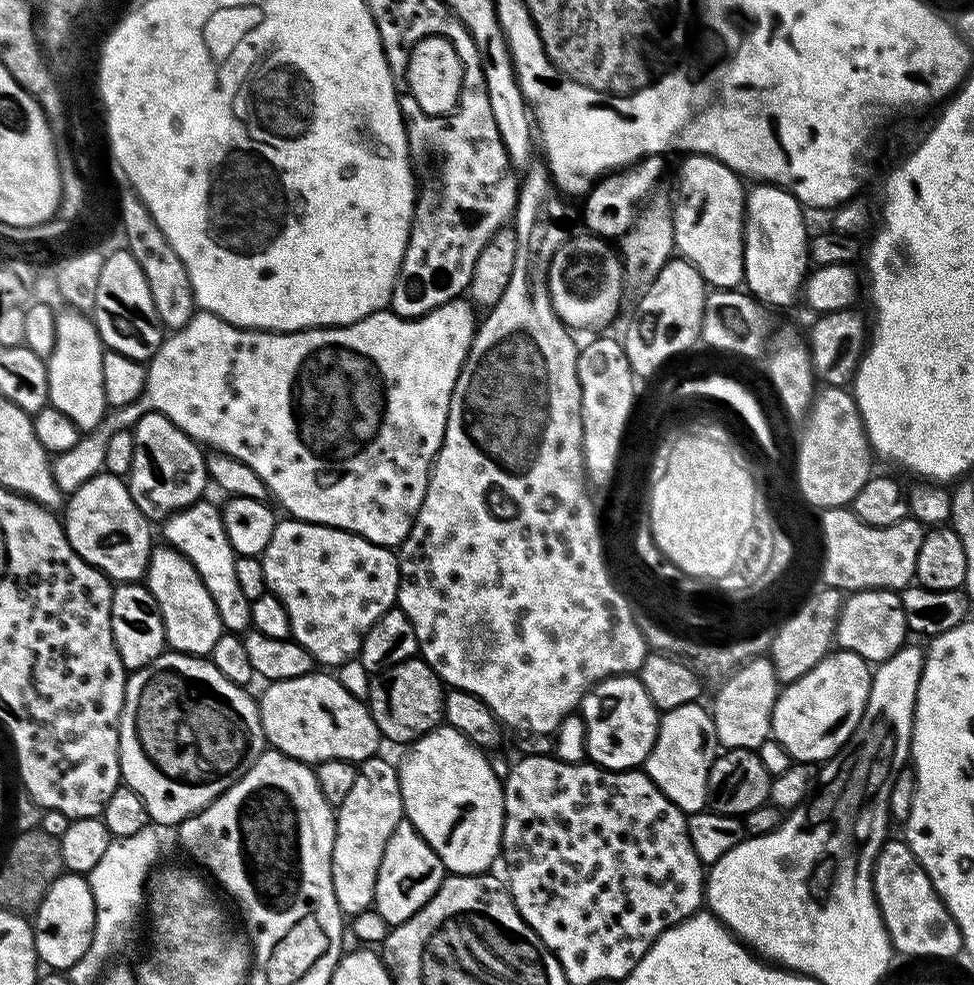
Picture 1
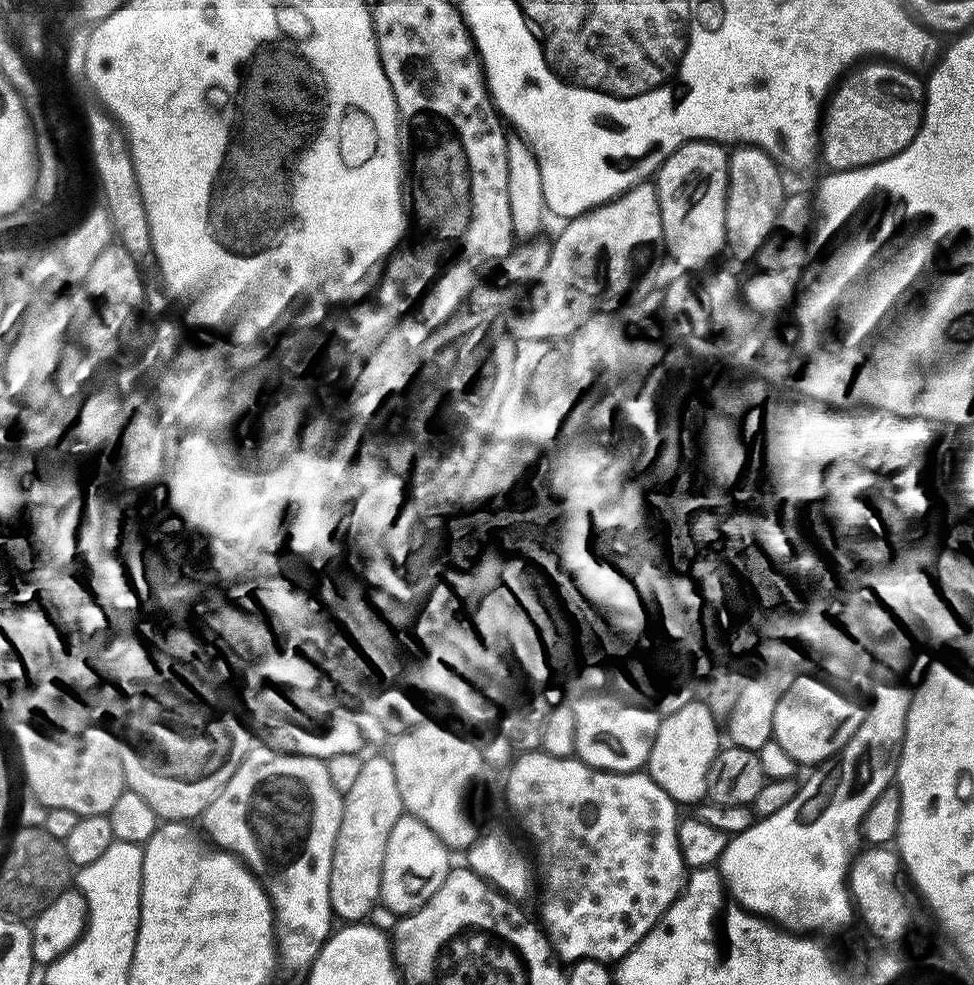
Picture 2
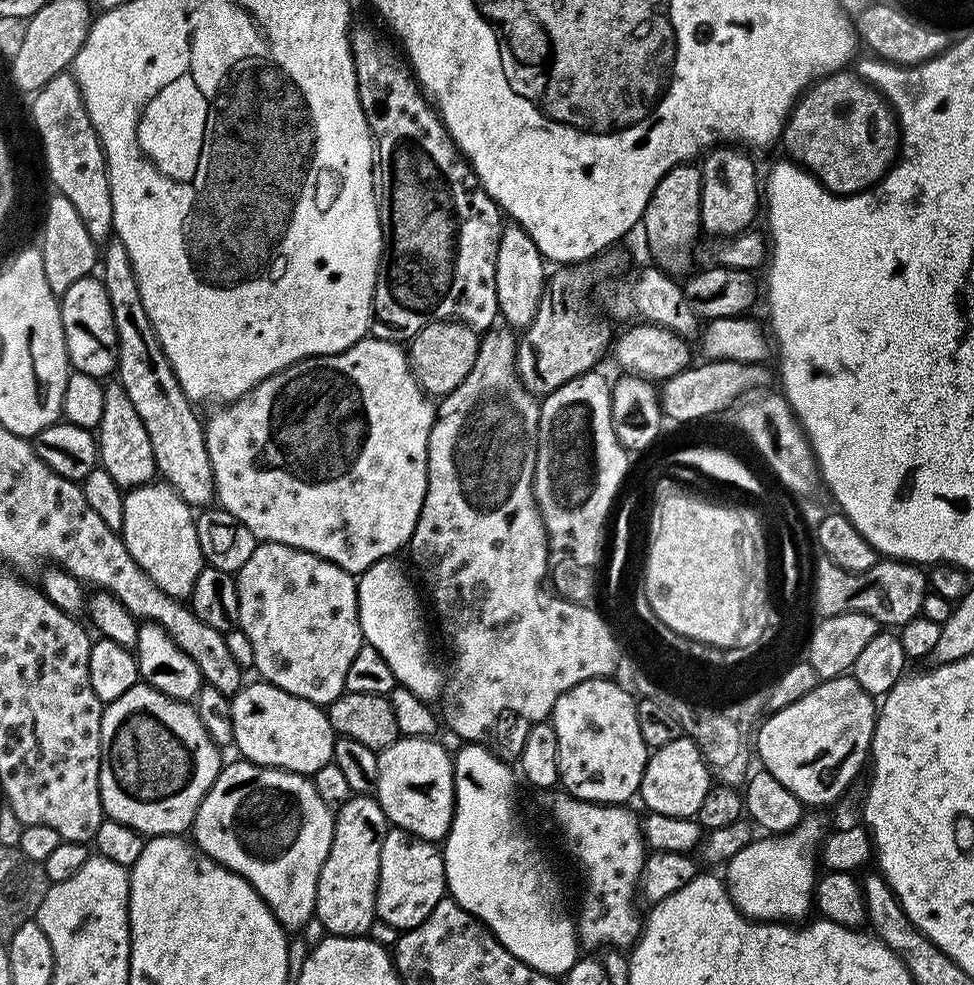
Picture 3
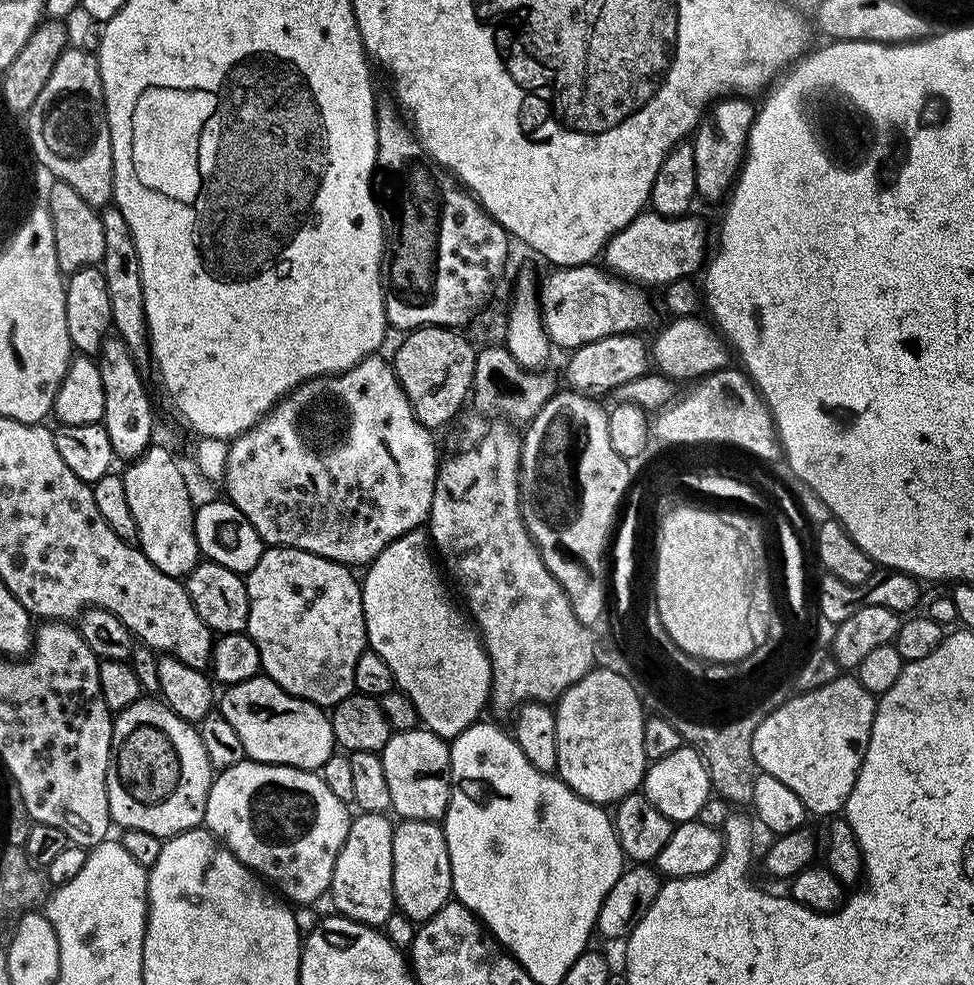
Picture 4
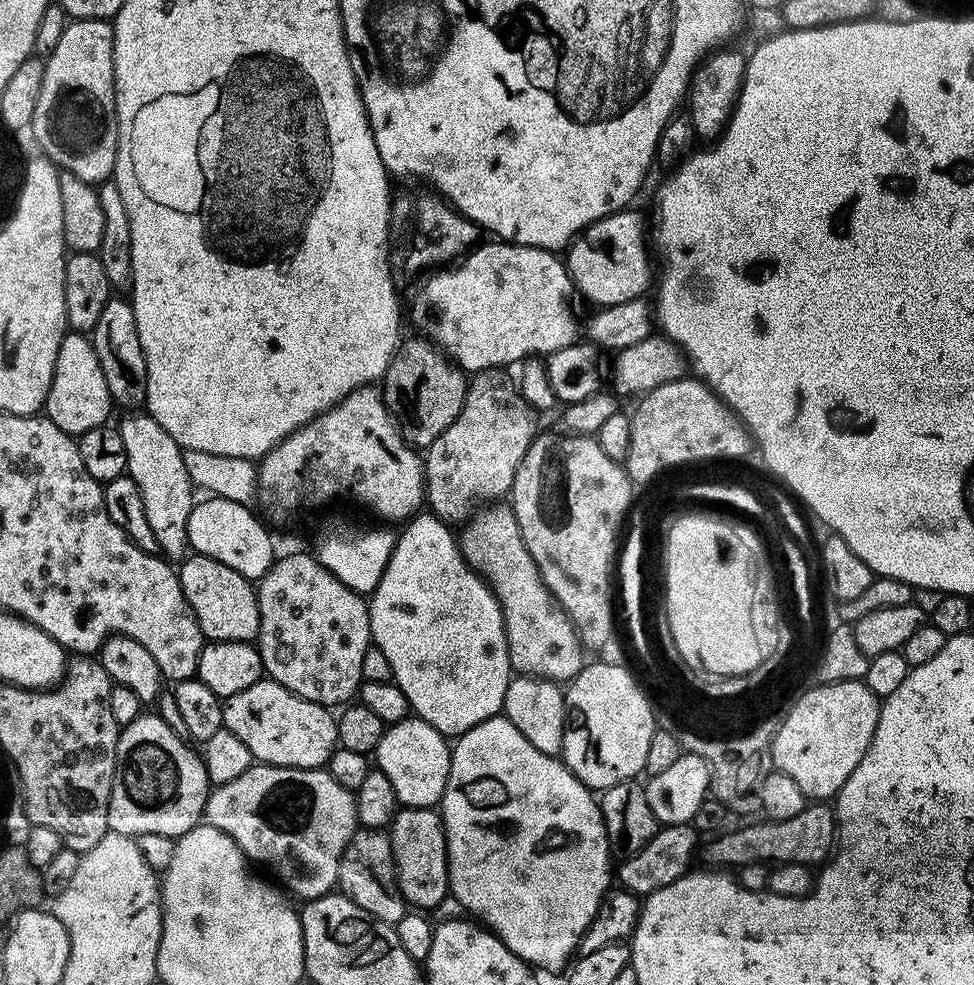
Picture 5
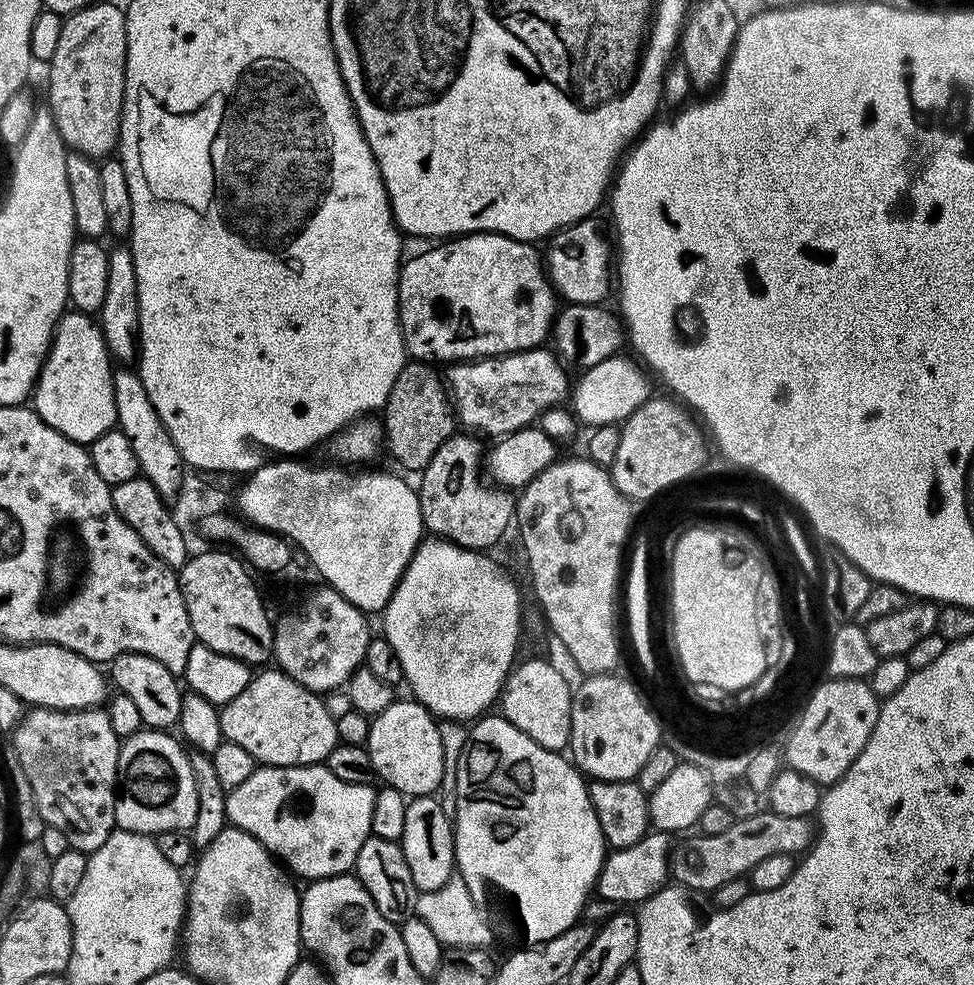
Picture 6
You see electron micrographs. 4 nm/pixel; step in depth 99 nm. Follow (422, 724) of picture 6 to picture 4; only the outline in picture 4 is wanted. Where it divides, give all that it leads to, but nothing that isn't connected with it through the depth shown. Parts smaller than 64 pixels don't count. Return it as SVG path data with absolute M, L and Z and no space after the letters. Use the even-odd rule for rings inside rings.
M417 726L405 732L393 731L392 737L379 753L382 766L386 770L386 782L395 794L392 797L393 809L437 808L437 810L443 810L447 808L452 771L449 747L449 741L434 735L423 726Z

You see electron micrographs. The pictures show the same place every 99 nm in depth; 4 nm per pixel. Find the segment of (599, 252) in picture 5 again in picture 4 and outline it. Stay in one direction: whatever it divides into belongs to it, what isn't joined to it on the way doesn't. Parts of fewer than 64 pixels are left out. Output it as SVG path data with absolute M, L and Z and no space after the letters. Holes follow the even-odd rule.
M645 210L635 216L622 230L612 233L602 248L602 260L607 271L637 285L667 286L676 280L692 278L705 267L710 256L708 228L693 214L679 218L659 216Z

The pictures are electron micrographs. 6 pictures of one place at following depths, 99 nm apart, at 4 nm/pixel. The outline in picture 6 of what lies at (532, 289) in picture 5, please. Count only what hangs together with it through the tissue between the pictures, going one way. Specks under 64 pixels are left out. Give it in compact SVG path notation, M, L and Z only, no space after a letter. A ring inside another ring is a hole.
M470 232L463 236L449 239L447 243L439 243L430 250L426 250L401 265L399 274L399 326L403 335L404 348L407 355L418 362L442 364L459 362L461 360L483 360L489 356L505 356L511 352L521 352L527 348L539 348L549 339L552 322L558 311L558 297L556 289L548 283L545 269L542 267L542 256L535 252L533 245L527 240L515 240L513 236L503 236L497 232Z

